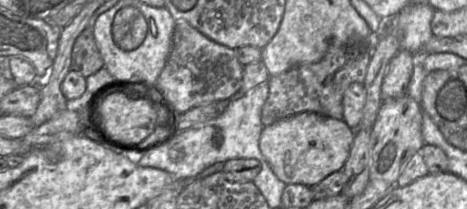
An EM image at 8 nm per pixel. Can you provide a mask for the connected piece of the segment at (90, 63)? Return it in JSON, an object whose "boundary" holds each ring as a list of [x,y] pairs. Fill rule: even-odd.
{"boundary":[[[92,26],[87,27],[76,39],[71,56],[71,69],[87,78],[104,66],[96,45]]]}

